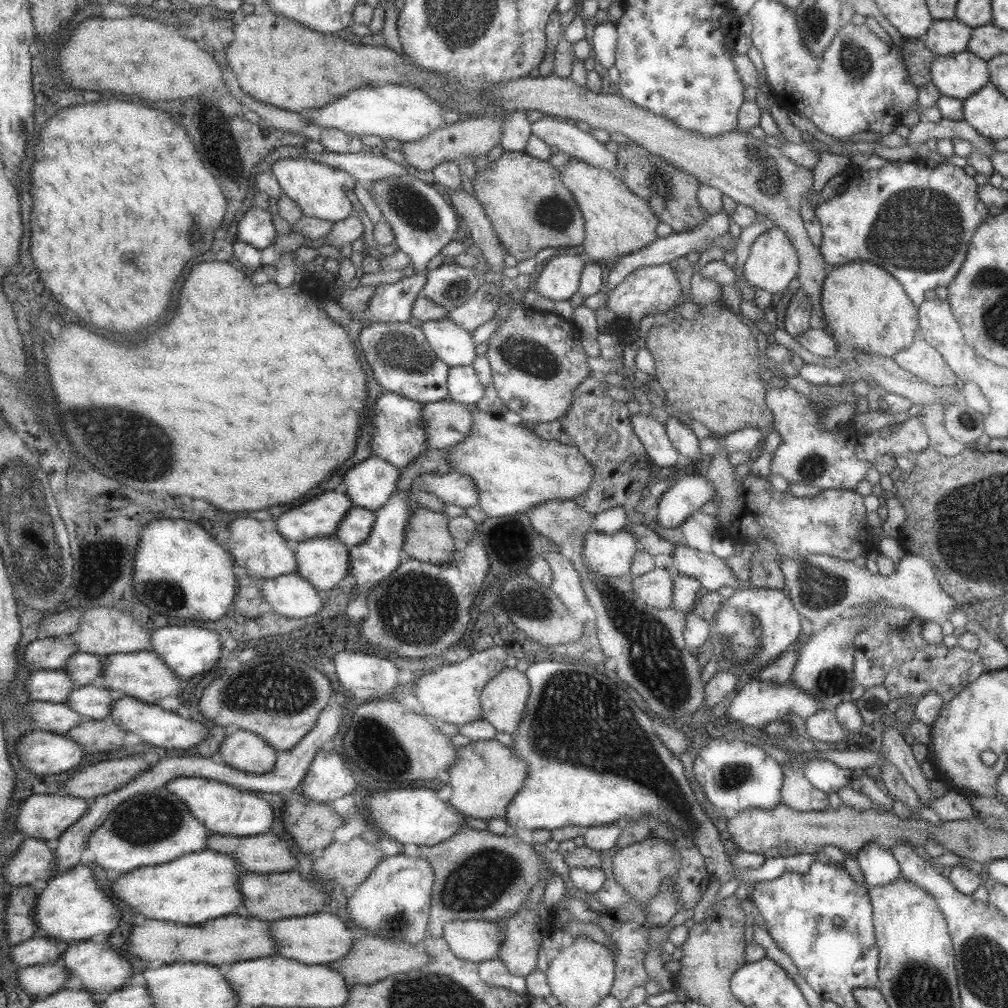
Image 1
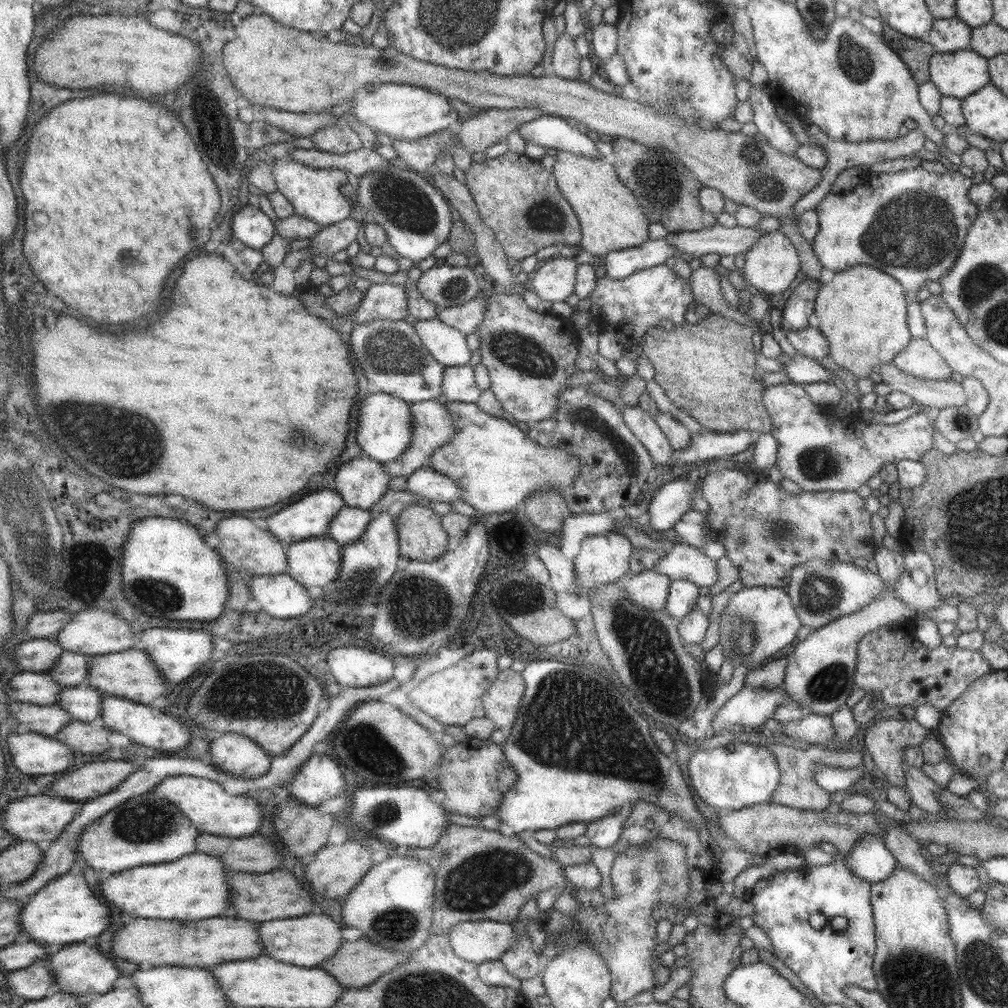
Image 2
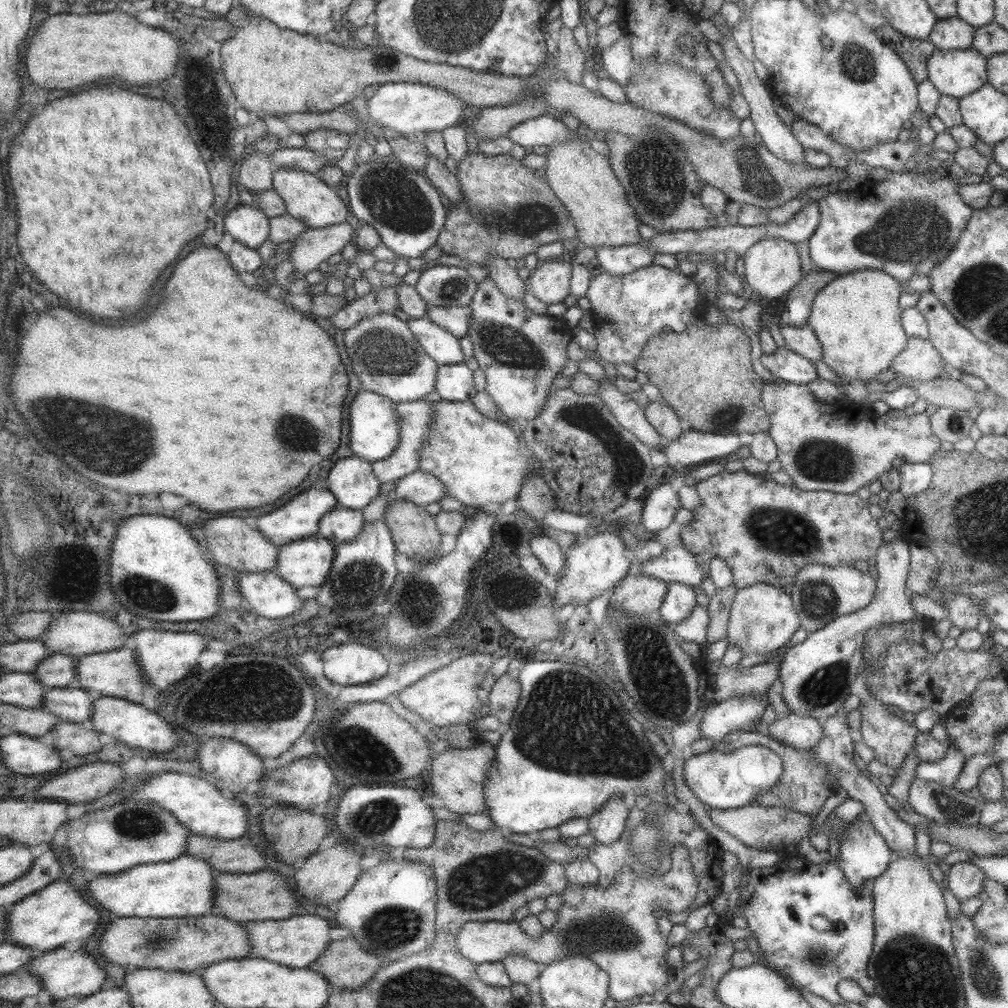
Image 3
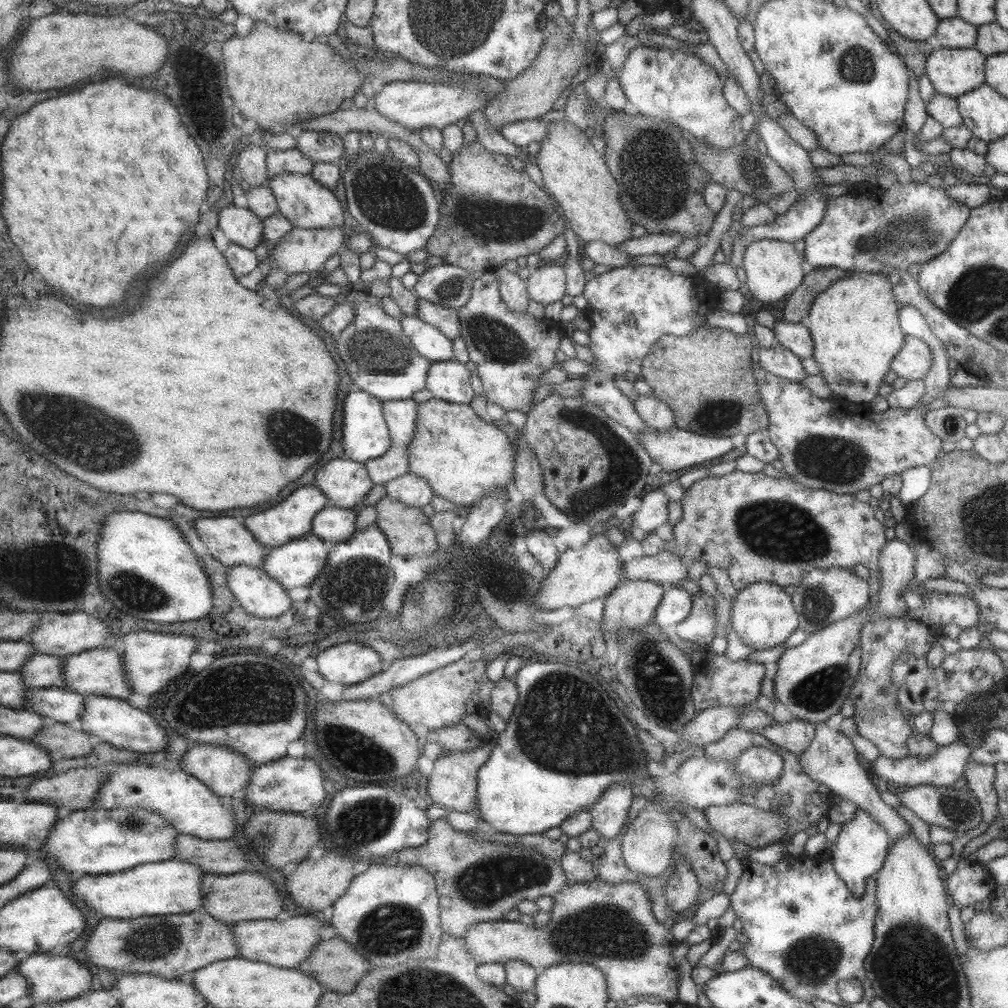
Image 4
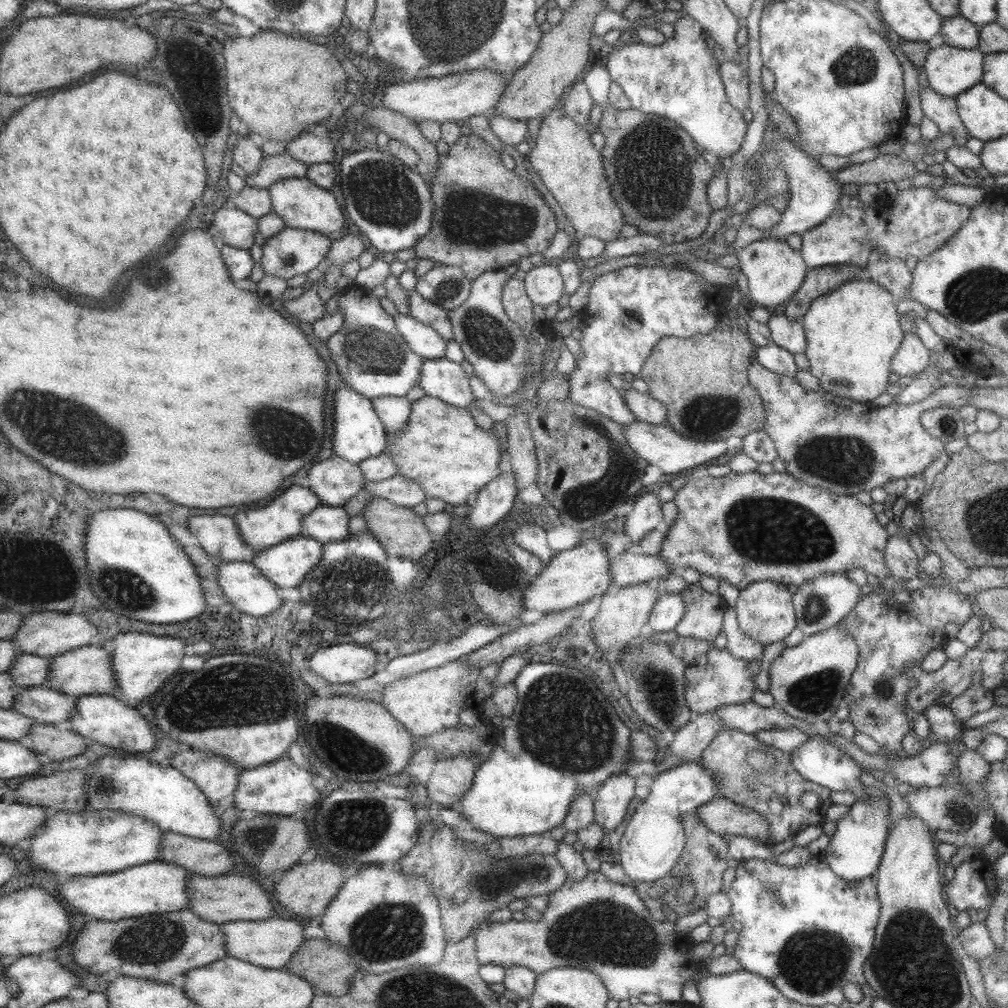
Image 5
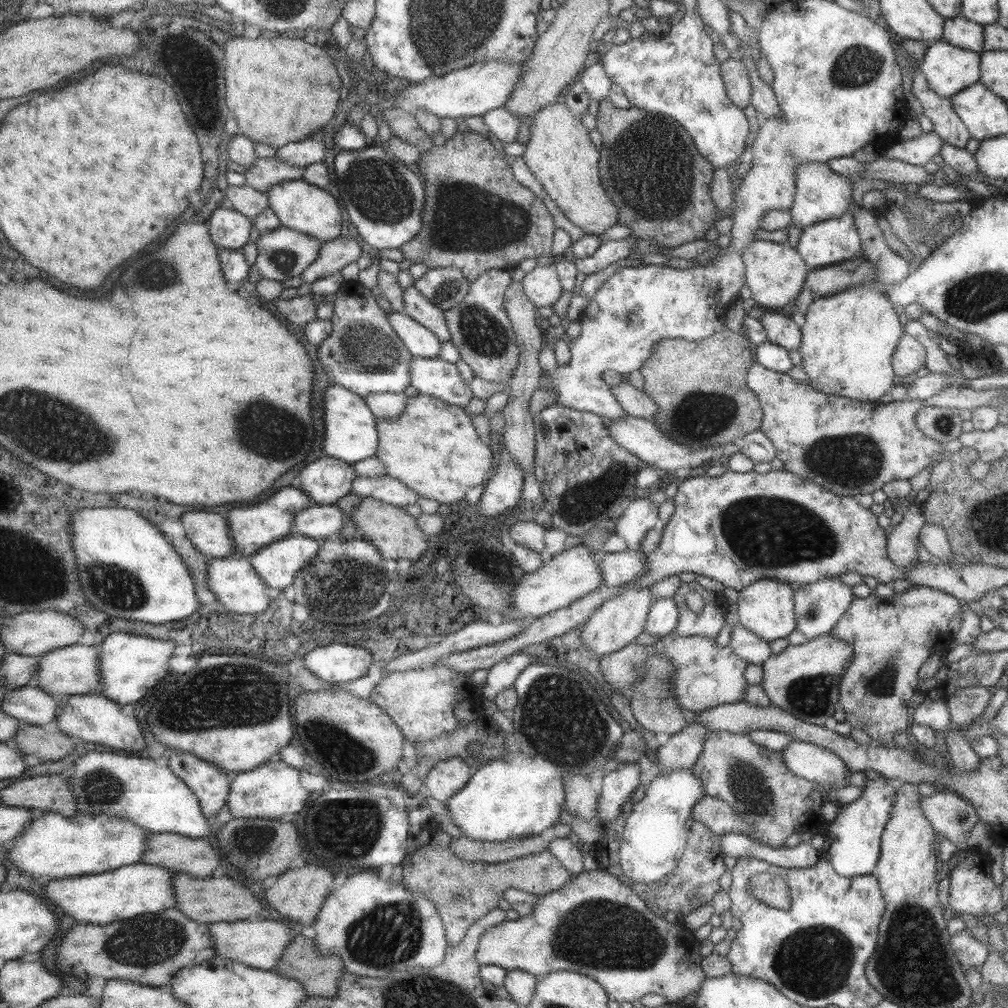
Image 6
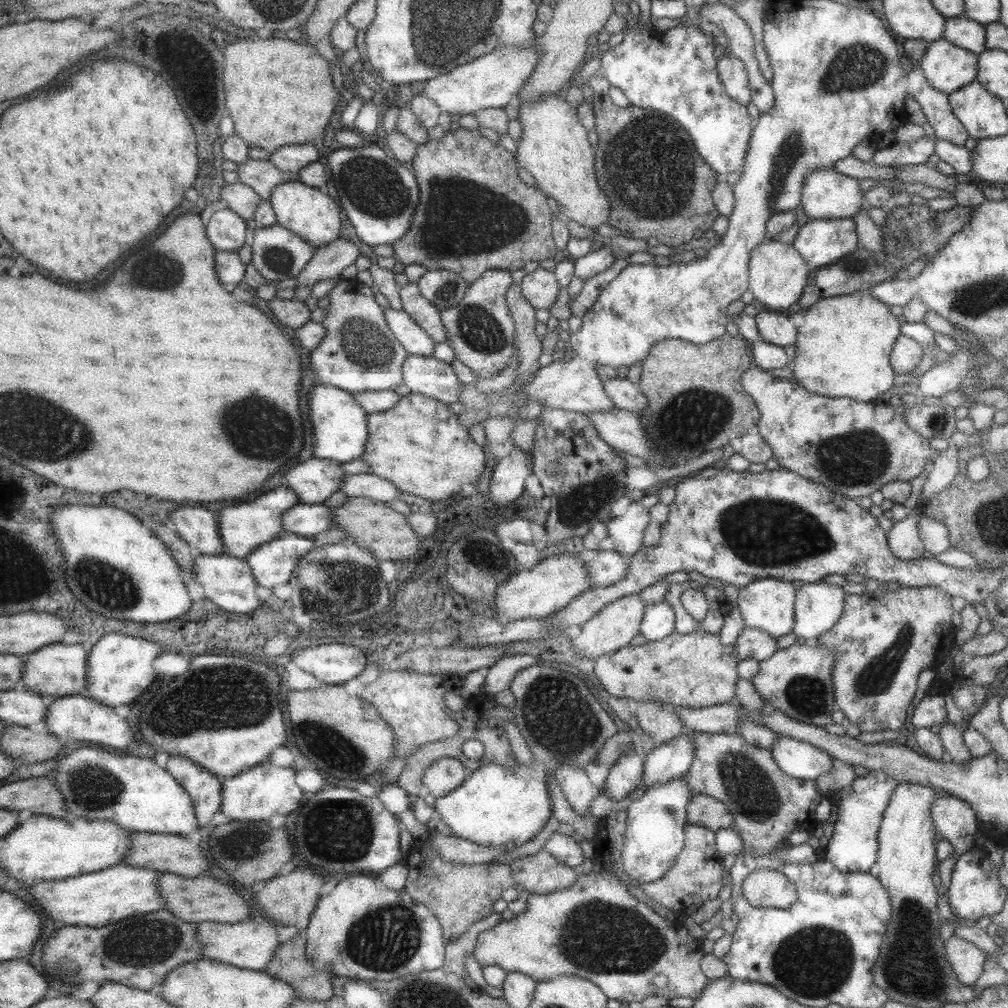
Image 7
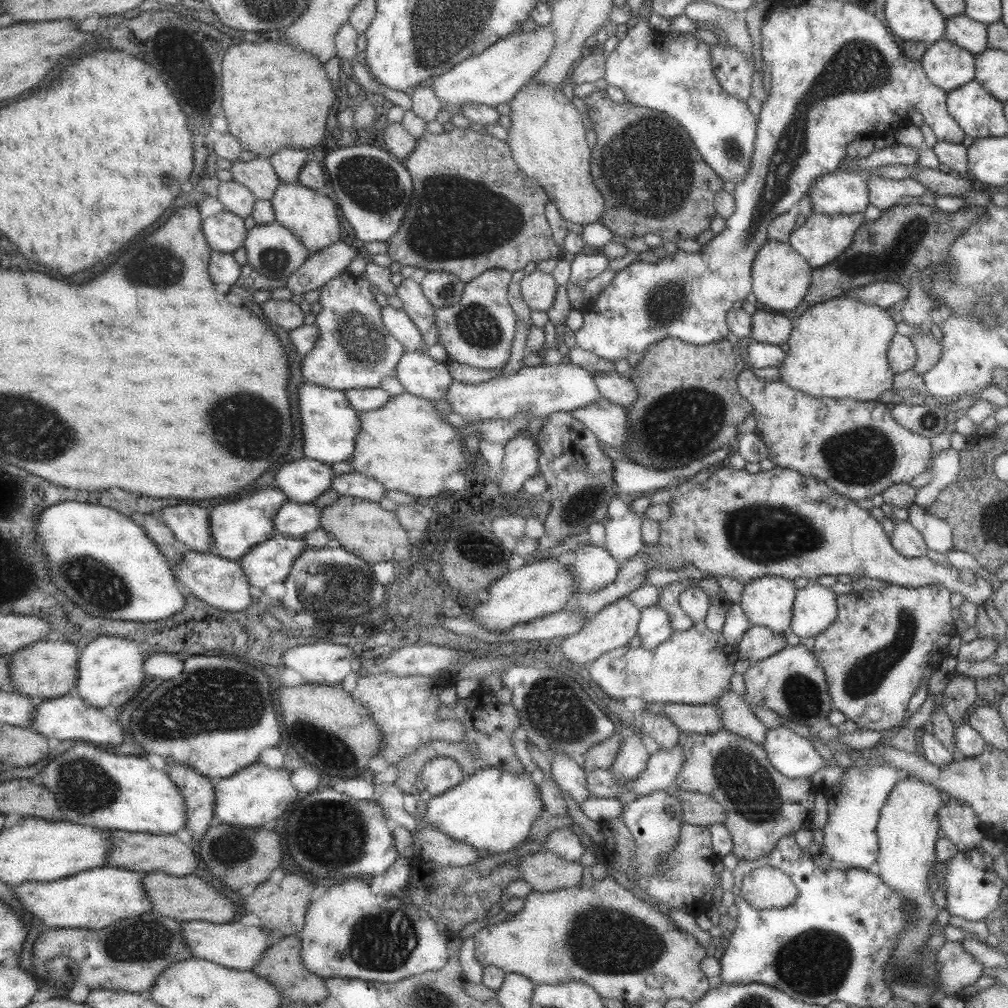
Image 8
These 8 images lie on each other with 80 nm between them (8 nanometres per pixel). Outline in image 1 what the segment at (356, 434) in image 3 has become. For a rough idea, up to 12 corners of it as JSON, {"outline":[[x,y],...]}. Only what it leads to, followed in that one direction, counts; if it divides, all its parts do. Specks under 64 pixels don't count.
{"outline":[[383,391],[371,453],[405,468],[427,450],[421,403]]}

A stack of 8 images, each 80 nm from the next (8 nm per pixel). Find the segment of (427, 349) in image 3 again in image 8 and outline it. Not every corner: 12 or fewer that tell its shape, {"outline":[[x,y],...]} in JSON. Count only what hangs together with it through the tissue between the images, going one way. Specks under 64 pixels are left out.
{"outline":[[380,308],[387,332],[407,351],[424,350],[404,310]]}

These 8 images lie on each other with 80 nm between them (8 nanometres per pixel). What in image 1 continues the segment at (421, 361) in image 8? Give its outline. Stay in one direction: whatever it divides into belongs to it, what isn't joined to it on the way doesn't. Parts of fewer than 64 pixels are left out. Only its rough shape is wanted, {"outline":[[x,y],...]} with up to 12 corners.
{"outline":[[471,365],[450,367],[449,399],[474,406],[485,392]]}

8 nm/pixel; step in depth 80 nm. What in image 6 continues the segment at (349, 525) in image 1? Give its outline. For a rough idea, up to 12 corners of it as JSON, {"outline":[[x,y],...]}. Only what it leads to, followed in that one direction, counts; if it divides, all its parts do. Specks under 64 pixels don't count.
{"outline":[[335,504],[295,513],[292,532],[324,541],[339,536],[344,513]]}

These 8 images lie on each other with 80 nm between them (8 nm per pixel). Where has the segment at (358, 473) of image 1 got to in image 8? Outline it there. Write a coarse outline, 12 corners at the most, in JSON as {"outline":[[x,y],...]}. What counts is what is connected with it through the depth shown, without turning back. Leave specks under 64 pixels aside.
{"outline":[[297,458],[279,466],[272,486],[287,501],[311,503],[330,487],[329,465]]}

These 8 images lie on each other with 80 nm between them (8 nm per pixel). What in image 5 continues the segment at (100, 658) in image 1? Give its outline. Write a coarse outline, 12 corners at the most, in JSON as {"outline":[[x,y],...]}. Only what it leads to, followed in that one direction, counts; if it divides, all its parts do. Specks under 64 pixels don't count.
{"outline":[[21,653],[8,670],[17,687],[47,686],[51,657]]}

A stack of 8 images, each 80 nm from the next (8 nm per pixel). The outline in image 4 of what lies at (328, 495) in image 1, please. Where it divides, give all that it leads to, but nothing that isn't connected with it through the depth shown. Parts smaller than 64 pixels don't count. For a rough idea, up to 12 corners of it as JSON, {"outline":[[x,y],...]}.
{"outline":[[303,485],[263,512],[244,516],[263,547],[310,533],[328,505],[316,486]]}

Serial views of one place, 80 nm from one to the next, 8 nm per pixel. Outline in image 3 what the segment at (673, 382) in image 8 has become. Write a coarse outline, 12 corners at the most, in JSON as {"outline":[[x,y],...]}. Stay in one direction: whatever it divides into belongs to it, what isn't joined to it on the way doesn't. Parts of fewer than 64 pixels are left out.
{"outline":[[694,321],[634,368],[692,430],[768,431],[750,340]]}

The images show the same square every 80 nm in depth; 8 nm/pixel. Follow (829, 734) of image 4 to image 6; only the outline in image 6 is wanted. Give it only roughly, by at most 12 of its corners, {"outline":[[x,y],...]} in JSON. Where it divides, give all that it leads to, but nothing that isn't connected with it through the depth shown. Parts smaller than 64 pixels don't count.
{"outline":[[805,741],[780,751],[795,776],[841,788],[850,772],[835,753]]}

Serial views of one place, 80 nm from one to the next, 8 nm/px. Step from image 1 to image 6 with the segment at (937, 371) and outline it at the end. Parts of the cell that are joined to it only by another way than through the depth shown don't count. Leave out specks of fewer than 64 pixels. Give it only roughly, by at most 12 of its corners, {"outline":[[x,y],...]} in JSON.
{"outline":[[903,333],[891,355],[895,376],[924,371],[923,345]]}

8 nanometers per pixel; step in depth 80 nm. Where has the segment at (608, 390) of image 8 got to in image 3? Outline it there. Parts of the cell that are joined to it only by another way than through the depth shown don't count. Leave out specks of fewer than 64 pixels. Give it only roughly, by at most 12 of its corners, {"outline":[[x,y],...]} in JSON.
{"outline":[[658,401],[642,408],[645,419],[664,440],[686,429],[670,407]]}

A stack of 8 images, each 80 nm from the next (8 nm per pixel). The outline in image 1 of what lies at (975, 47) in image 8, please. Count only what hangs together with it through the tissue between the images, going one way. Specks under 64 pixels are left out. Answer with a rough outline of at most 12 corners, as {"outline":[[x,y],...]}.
{"outline":[[934,20],[922,40],[935,56],[967,51],[972,28]]}

